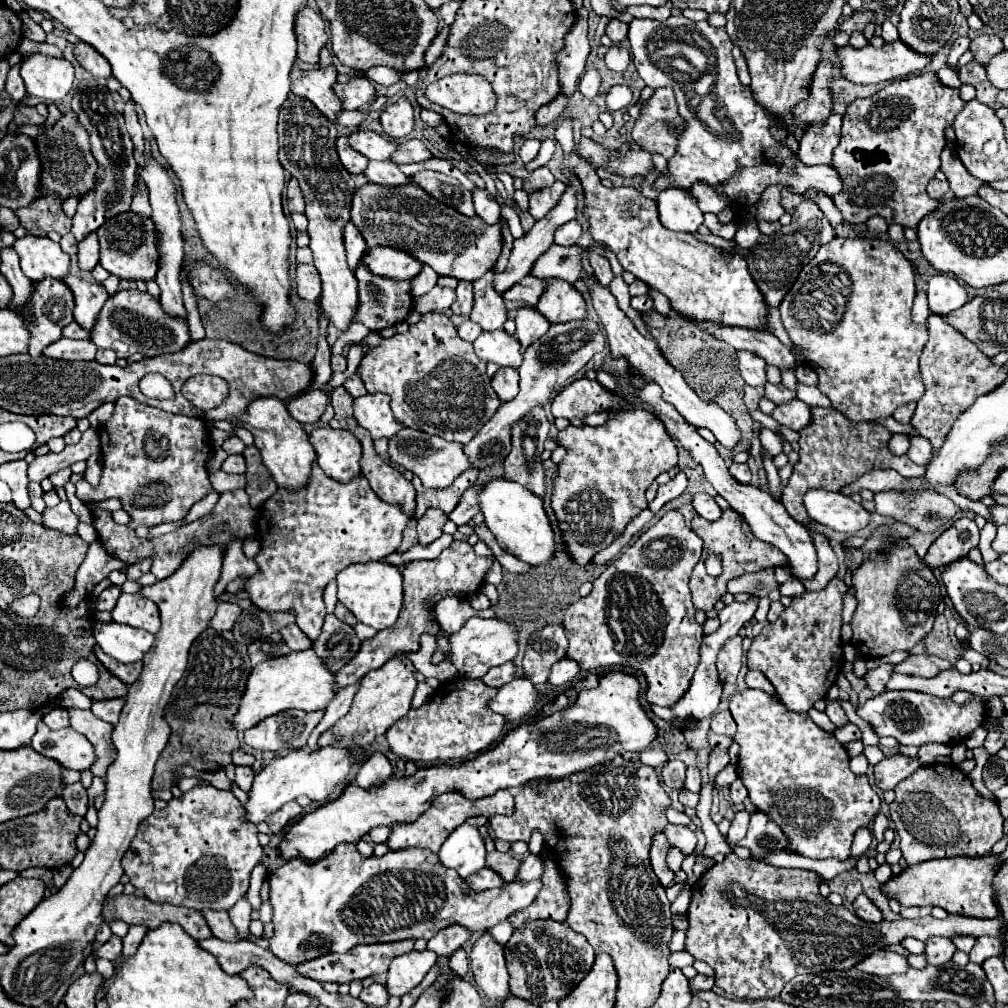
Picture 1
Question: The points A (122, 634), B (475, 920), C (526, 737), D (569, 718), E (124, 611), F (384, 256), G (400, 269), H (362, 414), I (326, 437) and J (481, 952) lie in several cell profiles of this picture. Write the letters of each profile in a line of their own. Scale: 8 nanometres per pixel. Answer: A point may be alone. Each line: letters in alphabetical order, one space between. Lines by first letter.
A
B
C D
E
F G
H
I
J

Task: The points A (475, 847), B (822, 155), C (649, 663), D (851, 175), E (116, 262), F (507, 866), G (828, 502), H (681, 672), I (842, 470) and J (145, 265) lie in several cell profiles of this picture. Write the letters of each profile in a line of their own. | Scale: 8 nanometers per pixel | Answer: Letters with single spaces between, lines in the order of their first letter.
A
B
C H
D
E J
F
G
I

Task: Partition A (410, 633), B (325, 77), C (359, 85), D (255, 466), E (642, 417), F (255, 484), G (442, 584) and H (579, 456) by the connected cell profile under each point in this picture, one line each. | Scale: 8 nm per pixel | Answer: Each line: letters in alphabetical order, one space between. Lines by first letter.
A G
B
C
D F
E H

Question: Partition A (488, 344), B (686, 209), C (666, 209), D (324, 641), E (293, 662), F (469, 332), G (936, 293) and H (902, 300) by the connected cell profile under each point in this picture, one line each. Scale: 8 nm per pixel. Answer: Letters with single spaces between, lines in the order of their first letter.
A
B C
D
E
F
G
H

